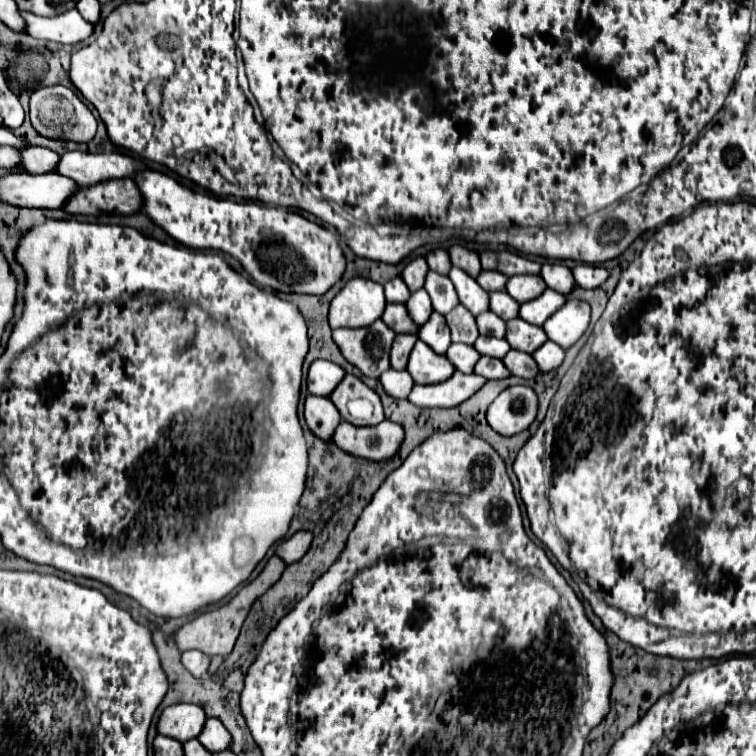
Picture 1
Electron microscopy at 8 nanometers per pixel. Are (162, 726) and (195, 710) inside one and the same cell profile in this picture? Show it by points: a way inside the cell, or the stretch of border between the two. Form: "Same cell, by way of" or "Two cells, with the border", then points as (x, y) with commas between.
Same cell, by way of (169, 720)

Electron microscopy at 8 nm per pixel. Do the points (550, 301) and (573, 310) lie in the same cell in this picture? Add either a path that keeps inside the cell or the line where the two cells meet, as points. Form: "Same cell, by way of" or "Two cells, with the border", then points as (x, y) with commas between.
Two cells, with the border (542, 327), (545, 321), (551, 315), (557, 313), (568, 300)

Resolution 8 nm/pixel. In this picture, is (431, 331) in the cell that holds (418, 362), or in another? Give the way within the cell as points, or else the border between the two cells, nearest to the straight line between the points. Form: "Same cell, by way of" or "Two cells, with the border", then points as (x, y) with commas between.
Two cells, with the border (418, 340), (424, 341), (433, 351), (435, 351), (435, 353), (438, 353), (439, 355), (446, 355)

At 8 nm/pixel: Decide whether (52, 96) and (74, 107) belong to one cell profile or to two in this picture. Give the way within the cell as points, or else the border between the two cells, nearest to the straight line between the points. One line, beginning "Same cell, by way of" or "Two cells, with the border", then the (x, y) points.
Same cell, by way of (61, 106)

